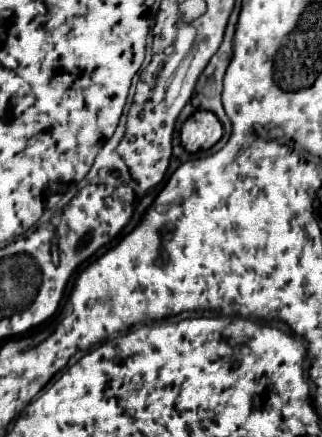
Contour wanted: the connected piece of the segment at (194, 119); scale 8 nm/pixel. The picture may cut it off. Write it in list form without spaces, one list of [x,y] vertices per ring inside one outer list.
[[[197,109],[181,127],[181,145],[189,153],[211,149],[223,135],[219,119],[211,111]]]

